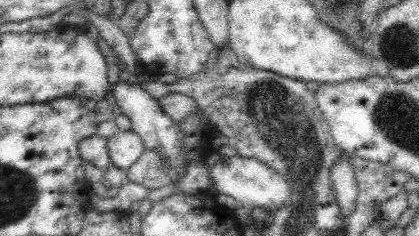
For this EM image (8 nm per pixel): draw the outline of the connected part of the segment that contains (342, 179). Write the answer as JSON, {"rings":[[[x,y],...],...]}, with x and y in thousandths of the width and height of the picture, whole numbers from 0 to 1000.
{"rings":[[[831,653],[811,665],[788,716],[788,771],[797,847],[811,864],[811,907],[828,915],[845,886],[852,831],[852,767]]]}

